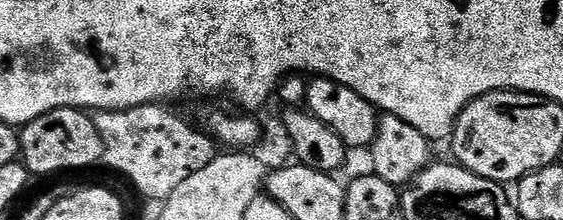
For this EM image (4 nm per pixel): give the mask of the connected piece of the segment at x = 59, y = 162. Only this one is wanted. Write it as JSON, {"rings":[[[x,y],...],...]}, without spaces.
{"rings":[[[61,107],[52,109],[36,121],[25,124],[20,131],[22,137],[21,162],[26,164],[26,170],[31,176],[54,175],[57,171],[78,171],[81,167],[90,167],[94,162],[98,163],[102,158],[102,143],[100,133],[94,125],[94,120],[85,110],[77,107]]]}

